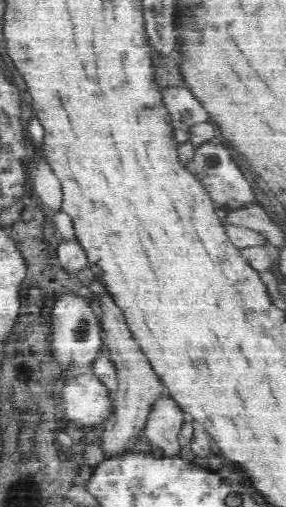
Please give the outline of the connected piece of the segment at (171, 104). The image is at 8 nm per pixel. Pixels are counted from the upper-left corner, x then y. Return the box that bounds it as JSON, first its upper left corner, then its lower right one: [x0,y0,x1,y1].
[159,86,209,126]

